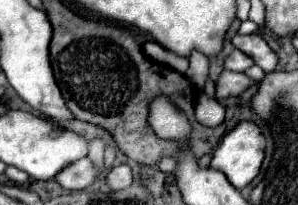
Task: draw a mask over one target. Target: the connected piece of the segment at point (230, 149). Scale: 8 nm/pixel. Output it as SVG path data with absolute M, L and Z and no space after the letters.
M240 121L214 149L210 167L222 171L236 189L242 189L260 173L264 151L266 139L260 127L254 121Z

